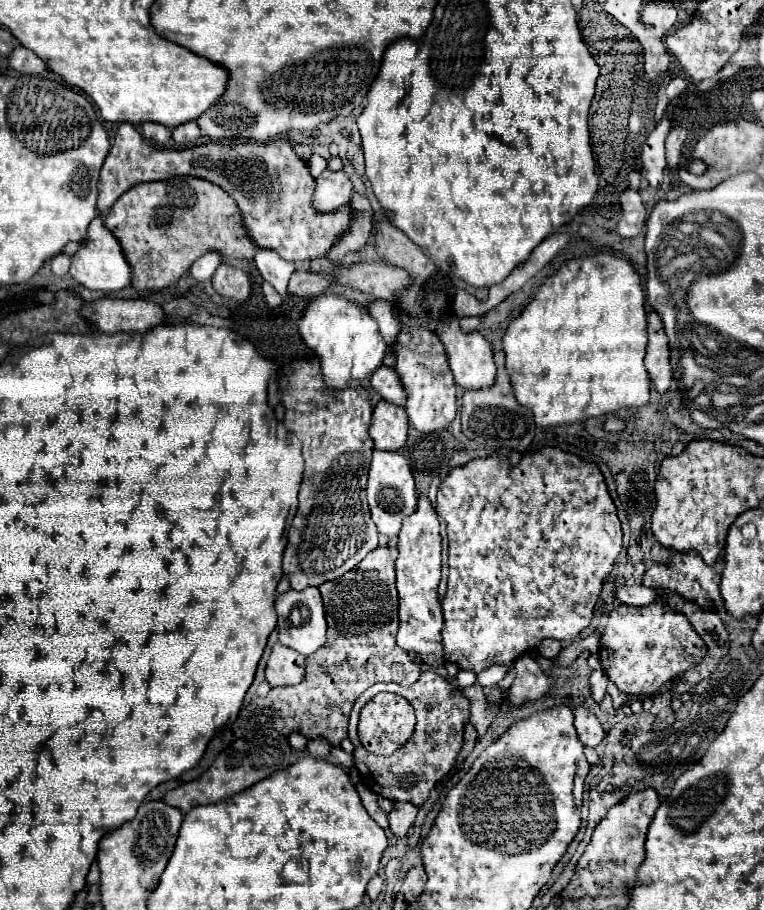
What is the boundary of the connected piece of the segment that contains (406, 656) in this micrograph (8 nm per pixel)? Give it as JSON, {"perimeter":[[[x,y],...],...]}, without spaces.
{"perimeter":[[[377,547],[357,565],[357,569],[351,569],[337,581],[327,581],[319,587],[325,603],[327,641],[321,649],[317,649],[317,653],[307,657],[305,679],[293,687],[275,687],[267,693],[267,697],[253,697],[239,713],[235,727],[233,725],[216,733],[205,757],[217,759],[217,755],[237,739],[261,745],[265,743],[265,730],[270,729],[283,735],[301,733],[307,739],[323,737],[333,747],[339,747],[347,737],[347,723],[355,697],[373,683],[393,682],[411,686],[419,679],[421,657],[417,657],[417,653],[403,651],[395,643],[399,629],[393,569],[395,559],[397,549]]]}

